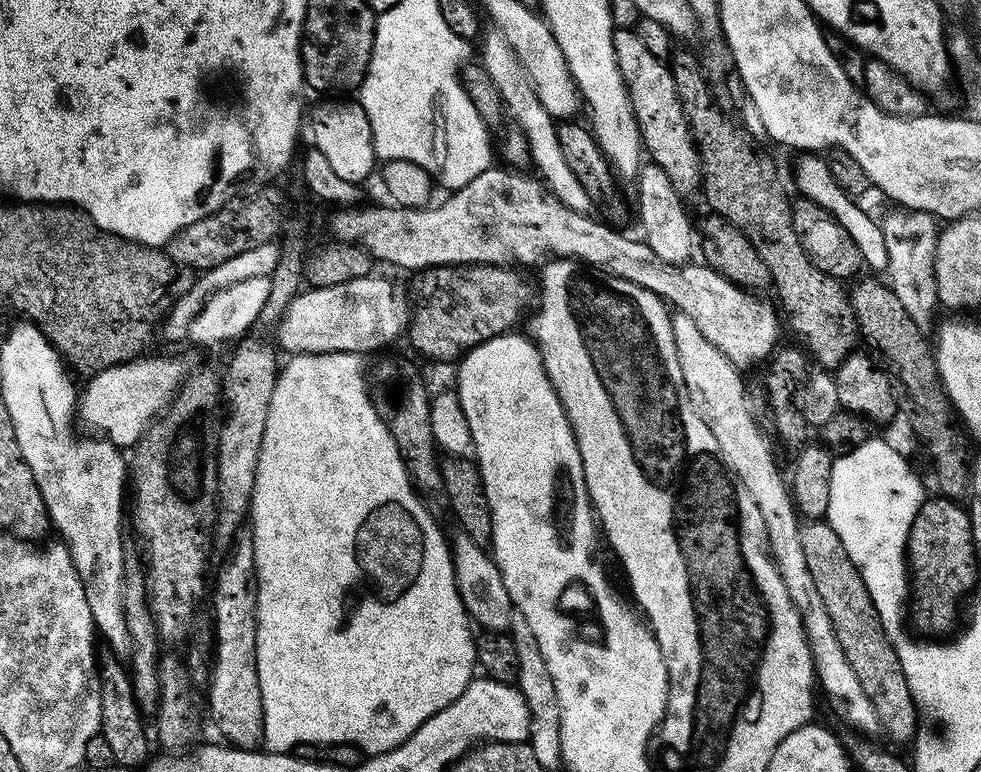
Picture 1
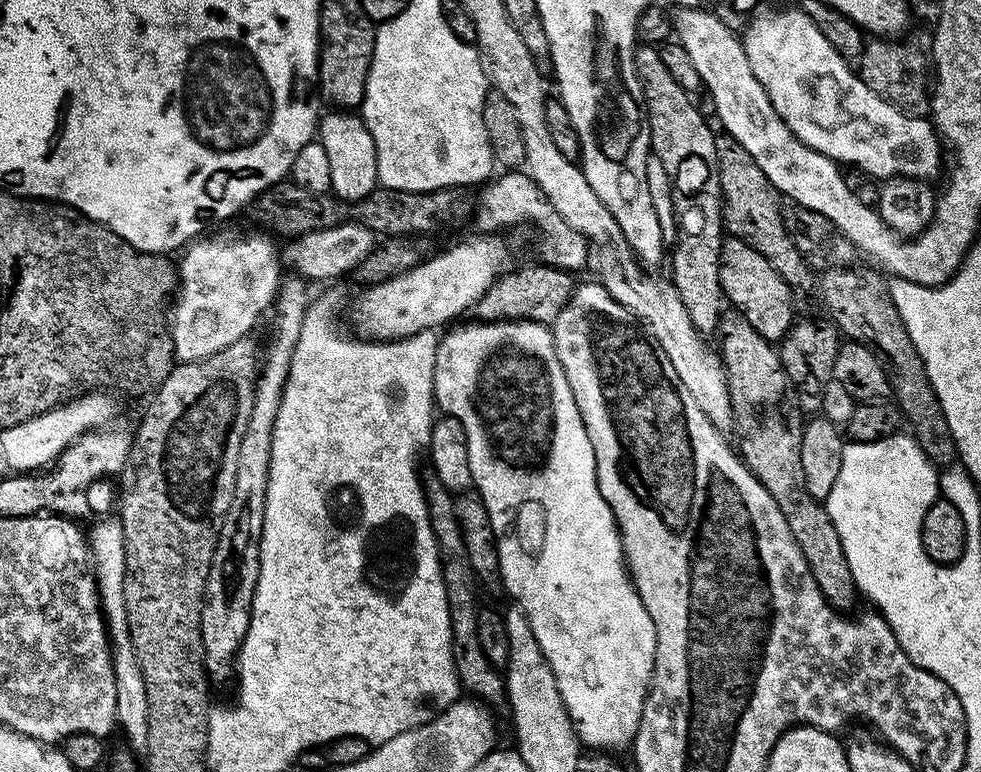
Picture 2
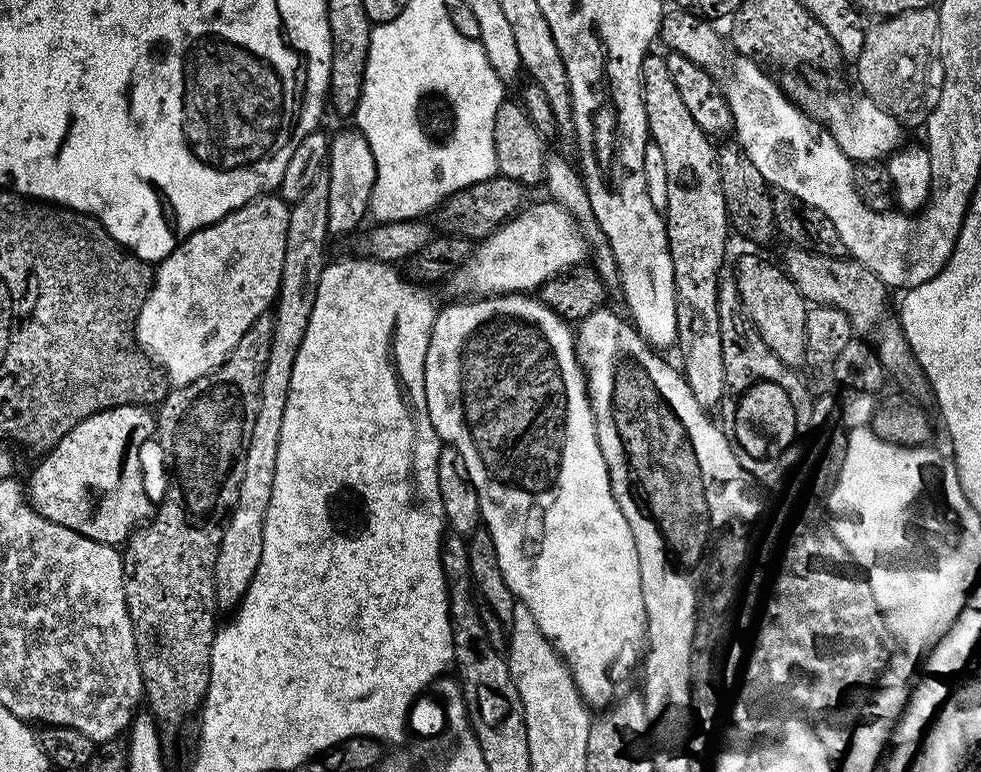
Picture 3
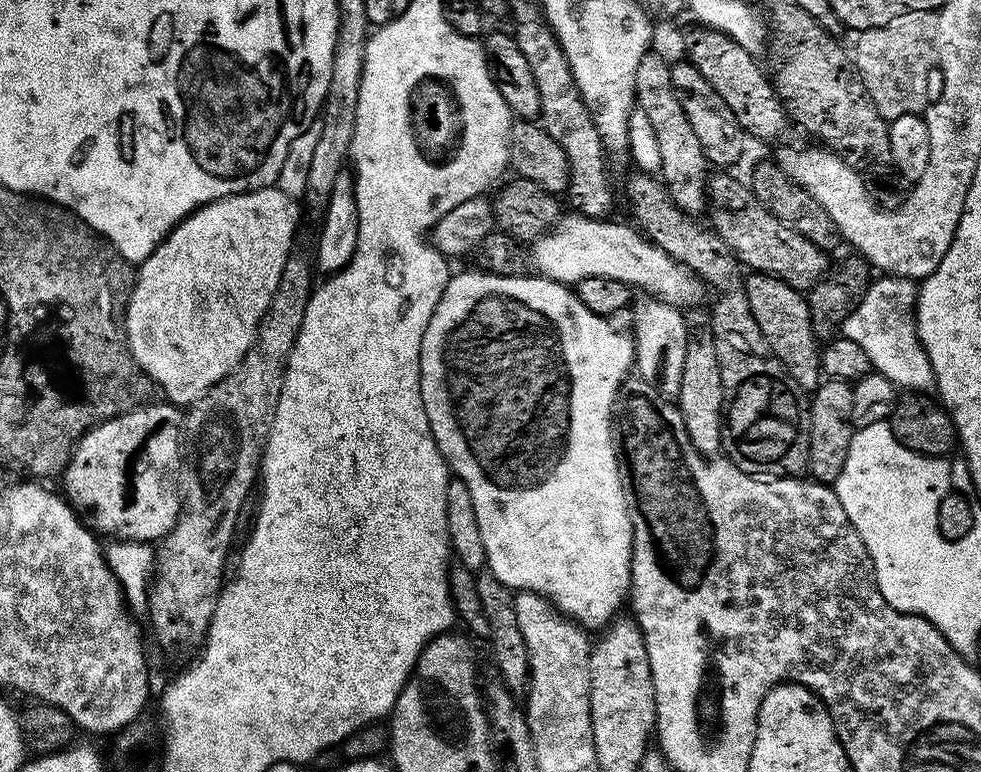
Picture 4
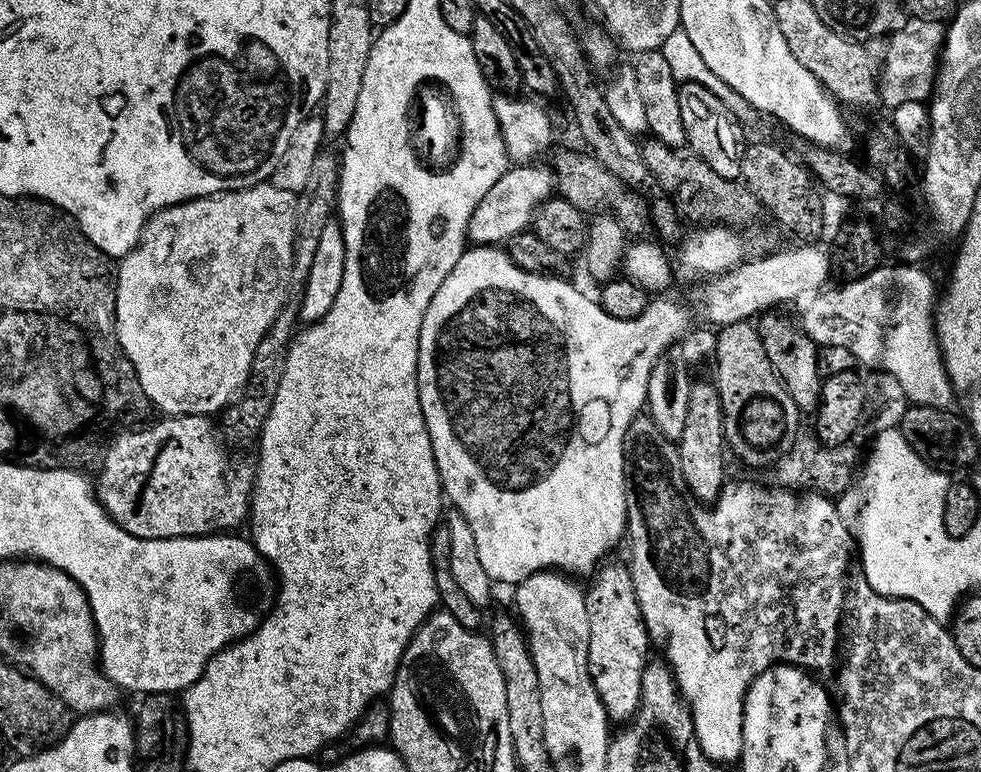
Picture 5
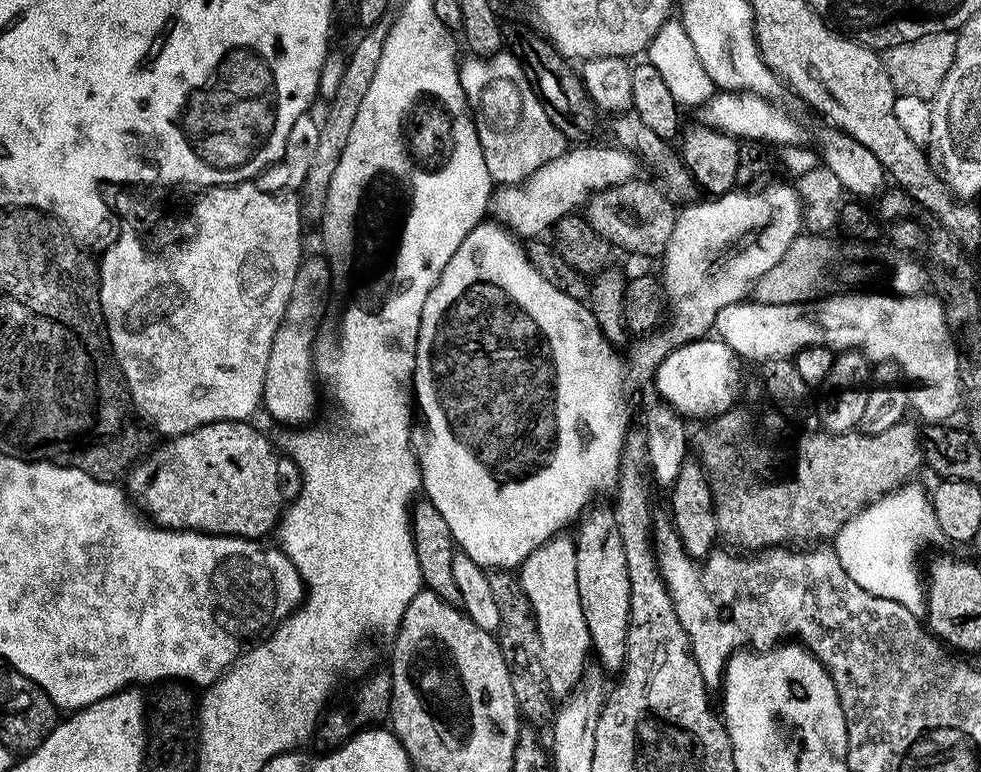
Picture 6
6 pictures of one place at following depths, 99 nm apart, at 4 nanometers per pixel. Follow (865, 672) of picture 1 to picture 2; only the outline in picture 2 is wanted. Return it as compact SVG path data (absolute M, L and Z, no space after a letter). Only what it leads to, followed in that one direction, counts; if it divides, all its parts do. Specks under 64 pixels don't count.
M728 310L721 315L718 332L724 335L724 345L719 346L718 352L728 381L738 455L759 478L762 486L770 490L774 502L778 502L786 518L786 526L790 526L790 534L794 534L824 597L833 608L848 610L858 598L858 591L830 514L821 501L810 496L806 488L801 459L806 424L803 419L800 421L802 412L790 391L780 353L773 341L764 338L737 310Z

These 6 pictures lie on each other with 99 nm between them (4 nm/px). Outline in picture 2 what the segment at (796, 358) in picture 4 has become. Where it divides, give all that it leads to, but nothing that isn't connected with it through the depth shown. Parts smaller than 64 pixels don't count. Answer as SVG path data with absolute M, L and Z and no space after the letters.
M727 237L719 256L719 284L725 299L747 318L767 340L783 339L794 323L793 289L784 281L770 260L739 237Z

